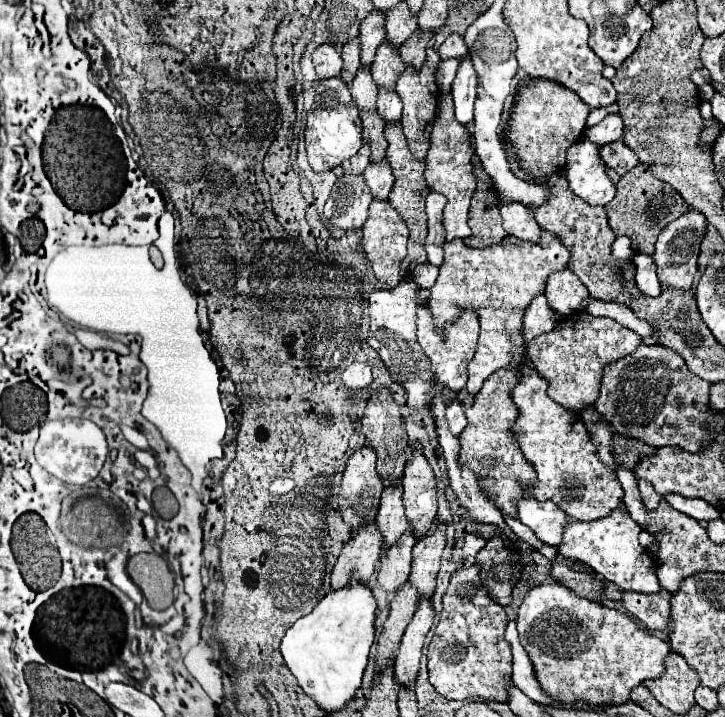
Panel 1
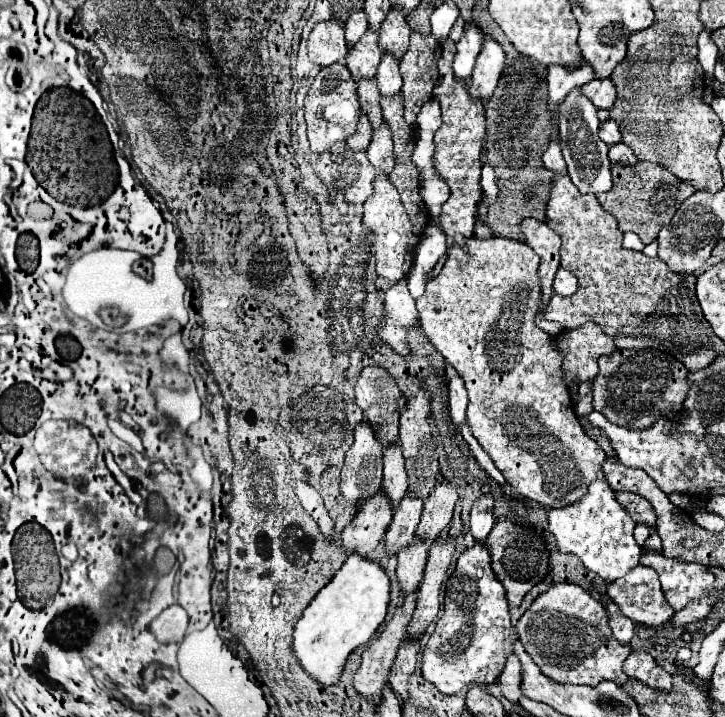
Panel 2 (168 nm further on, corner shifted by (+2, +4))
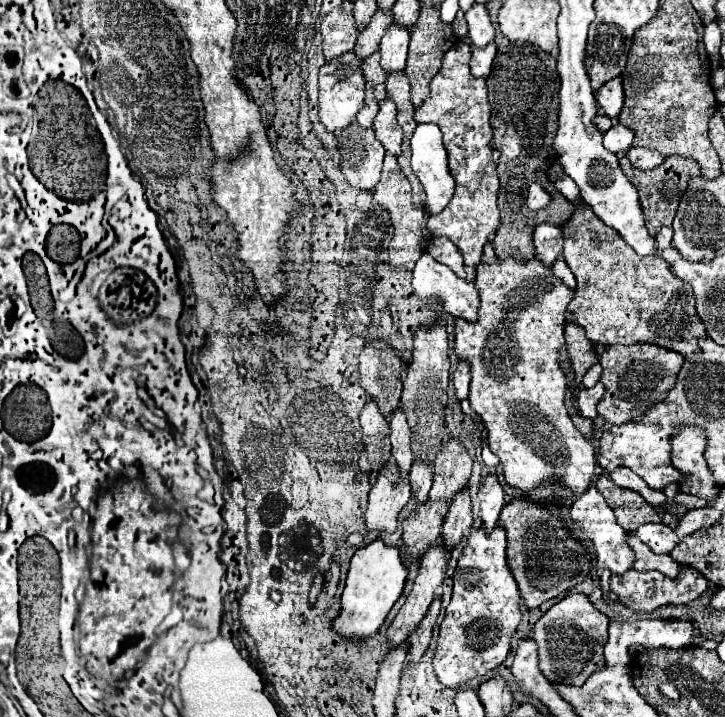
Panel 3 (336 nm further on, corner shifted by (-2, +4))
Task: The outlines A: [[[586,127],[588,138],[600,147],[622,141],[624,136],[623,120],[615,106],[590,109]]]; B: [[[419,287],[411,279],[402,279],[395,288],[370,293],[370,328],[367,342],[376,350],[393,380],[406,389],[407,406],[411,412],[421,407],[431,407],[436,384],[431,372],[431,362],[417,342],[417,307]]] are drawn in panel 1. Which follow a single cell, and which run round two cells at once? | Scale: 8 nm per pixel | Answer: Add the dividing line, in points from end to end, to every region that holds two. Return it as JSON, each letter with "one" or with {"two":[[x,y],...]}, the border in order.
{"A":{"two":[[616,112],[609,113],[601,121],[588,127]]},"B":"one"}

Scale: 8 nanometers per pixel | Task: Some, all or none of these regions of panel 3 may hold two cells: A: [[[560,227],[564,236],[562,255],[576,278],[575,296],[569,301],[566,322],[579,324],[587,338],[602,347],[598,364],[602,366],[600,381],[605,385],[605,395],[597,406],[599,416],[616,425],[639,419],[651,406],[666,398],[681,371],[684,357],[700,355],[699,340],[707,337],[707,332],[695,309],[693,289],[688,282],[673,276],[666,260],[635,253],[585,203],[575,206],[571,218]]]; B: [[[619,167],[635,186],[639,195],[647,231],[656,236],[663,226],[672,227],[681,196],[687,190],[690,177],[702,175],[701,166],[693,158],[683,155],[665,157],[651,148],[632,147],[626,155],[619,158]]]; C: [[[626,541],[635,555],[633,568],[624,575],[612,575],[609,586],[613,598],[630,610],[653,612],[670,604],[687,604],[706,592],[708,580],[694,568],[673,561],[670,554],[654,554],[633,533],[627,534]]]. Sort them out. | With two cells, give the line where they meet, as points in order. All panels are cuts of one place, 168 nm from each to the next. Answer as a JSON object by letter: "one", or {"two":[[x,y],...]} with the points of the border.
{"A":{"two":[[602,347],[610,344],[628,345],[630,343],[647,342],[673,349],[683,357]]},"B":{"two":[[626,155],[625,157],[635,167],[639,168],[655,167],[662,163],[666,157]]},"C":{"two":[[680,564],[679,573],[674,577],[669,577],[658,570],[638,570],[632,568]]}}

